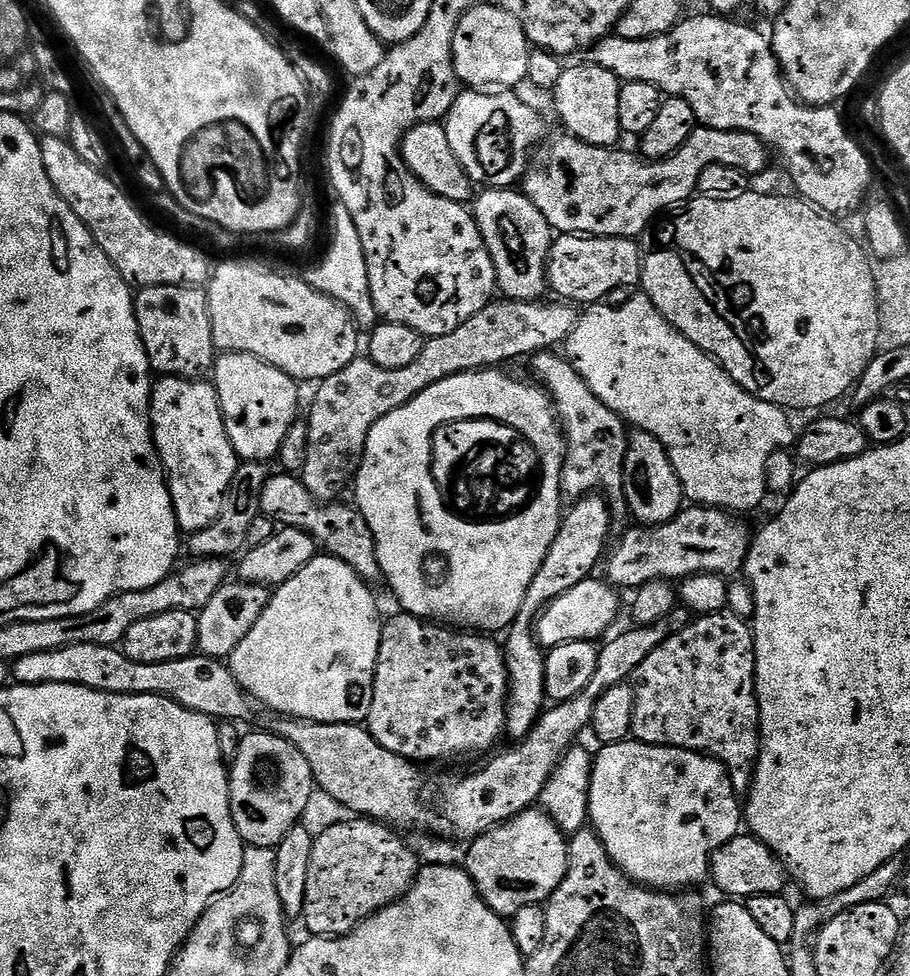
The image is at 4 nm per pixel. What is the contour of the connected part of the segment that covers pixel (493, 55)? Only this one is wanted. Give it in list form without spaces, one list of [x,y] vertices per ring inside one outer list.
[[[485,3],[469,10],[458,22],[458,30],[452,43],[452,65],[456,79],[461,85],[472,90],[516,90],[528,78],[530,66],[530,45],[528,35],[522,30],[522,22],[514,18],[506,8],[495,8]]]

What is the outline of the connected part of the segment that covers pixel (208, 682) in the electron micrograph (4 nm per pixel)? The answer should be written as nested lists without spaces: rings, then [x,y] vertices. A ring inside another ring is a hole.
[[[83,644],[82,646],[66,646],[62,650],[46,650],[42,654],[26,654],[26,658],[18,658],[11,665],[10,676],[16,684],[73,684],[99,692],[113,692],[127,696],[164,696],[181,704],[183,708],[194,710],[198,714],[206,714],[217,722],[241,722],[252,716],[254,701],[234,678],[223,659],[193,654],[186,658],[178,658],[174,662],[134,662],[119,647]]]

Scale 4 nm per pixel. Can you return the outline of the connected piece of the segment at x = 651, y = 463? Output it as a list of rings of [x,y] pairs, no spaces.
[[[633,431],[628,437],[624,463],[624,504],[632,511],[637,525],[655,526],[670,522],[682,511],[686,497],[678,474],[658,438],[649,432]]]

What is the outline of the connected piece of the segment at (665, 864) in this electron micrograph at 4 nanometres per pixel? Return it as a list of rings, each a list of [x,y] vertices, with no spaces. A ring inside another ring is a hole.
[[[635,738],[624,740],[621,744],[606,744],[599,750],[601,752],[597,751],[592,761],[588,819],[602,846],[606,846],[608,857],[627,874],[629,880],[653,890],[692,890],[697,887],[695,884],[707,881],[710,876],[712,854],[742,832],[742,804],[741,801],[740,804],[736,801],[737,790],[728,777],[728,771],[722,761],[703,752],[691,752],[685,748],[665,748],[663,744],[643,744],[641,740]]]

